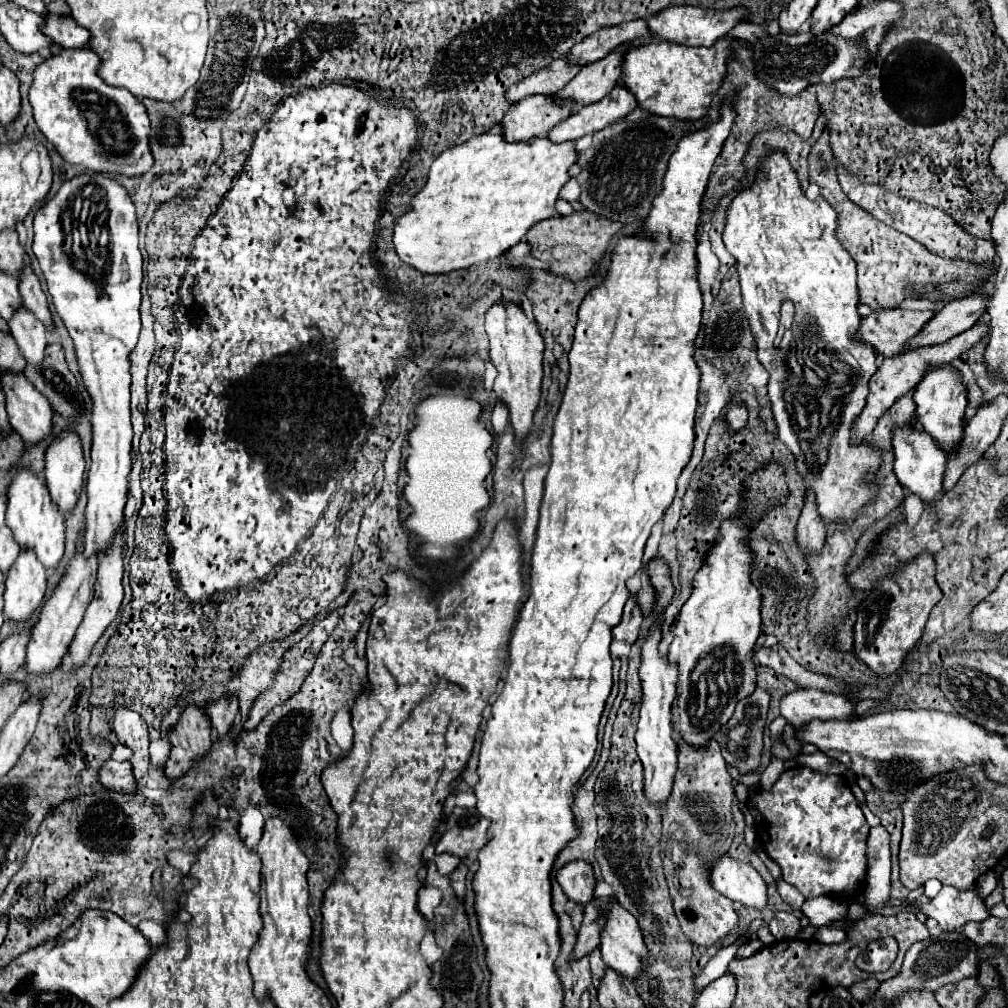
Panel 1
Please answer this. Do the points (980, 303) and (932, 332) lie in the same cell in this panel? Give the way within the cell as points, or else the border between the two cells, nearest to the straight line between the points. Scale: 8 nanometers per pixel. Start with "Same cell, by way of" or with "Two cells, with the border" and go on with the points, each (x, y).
Same cell, by way of (954, 315)

